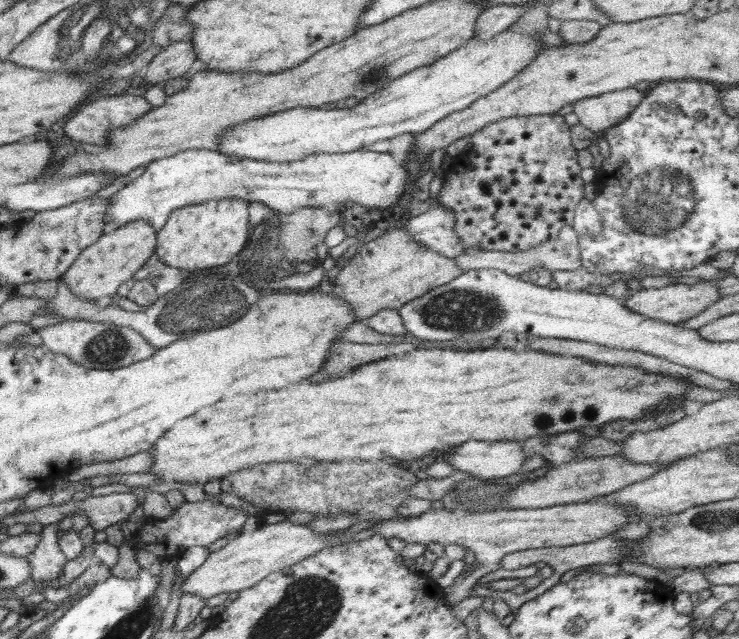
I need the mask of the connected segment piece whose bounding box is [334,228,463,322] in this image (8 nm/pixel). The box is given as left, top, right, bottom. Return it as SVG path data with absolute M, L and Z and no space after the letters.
M390 228L388 231L383 231L382 235L376 239L361 246L355 257L351 260L351 263L342 268L334 281L334 286L340 286L342 291L338 297L352 307L355 320L365 322L367 318L376 314L380 309L398 310L408 301L420 298L429 290L446 284L463 273L463 270L455 263L455 259L440 256L440 254L436 254L436 252L428 250L428 248L424 248L424 246L420 246L418 243L404 228Z

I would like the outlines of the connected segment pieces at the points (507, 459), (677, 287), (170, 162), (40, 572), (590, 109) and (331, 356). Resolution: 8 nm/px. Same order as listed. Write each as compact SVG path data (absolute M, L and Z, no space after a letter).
M470 440L454 448L445 462L460 473L486 480L518 474L526 459L520 440Z
M700 281L692 285L682 283L671 283L661 288L642 289L635 291L628 299L622 301L628 310L633 313L643 314L652 320L661 320L665 323L680 324L689 318L694 318L703 310L706 310L712 303L721 297L717 283L713 281Z
M210 149L183 150L171 157L149 162L142 175L112 195L111 203L107 208L107 223L114 222L122 226L127 222L142 219L152 223L154 230L158 232L173 210L224 198L241 198L250 203L261 202L274 211L286 214L302 207L322 207L332 203L340 208L356 202L368 208L385 209L394 206L404 192L407 178L404 164L406 162L397 163L391 154L363 151L363 149L347 153L309 154L290 162L259 161L248 157L236 158Z
M58 525L43 526L39 534L40 542L36 548L26 556L31 568L31 580L34 583L46 583L54 581L64 570L67 558L60 550L58 539Z
M635 87L614 90L572 104L572 111L578 116L579 123L597 134L624 121L645 97L646 92Z
M339 340L327 351L328 360L324 362L322 370L310 376L308 380L322 382L334 376L344 376L362 364L385 359L386 356L400 356L416 348L417 346L404 341L388 344L360 344Z

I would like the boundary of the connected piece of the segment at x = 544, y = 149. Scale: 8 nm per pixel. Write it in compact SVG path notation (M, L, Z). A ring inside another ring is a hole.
M558 114L522 116L504 118L491 122L474 134L470 135L470 143L462 152L453 157L448 169L444 173L444 184L439 192L439 204L448 207L455 216L455 231L460 237L465 253L474 255L482 250L486 252L528 252L538 248L541 242L557 239L558 233L565 226L572 226L574 222L574 210L584 196L584 181L580 177L582 168L578 165L578 149L572 144L570 127L565 119Z

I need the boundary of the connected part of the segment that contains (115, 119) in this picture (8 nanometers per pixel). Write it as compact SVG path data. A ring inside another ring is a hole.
M112 92L110 97L98 98L94 102L88 102L84 104L70 120L68 124L64 126L64 132L66 136L70 136L72 140L78 140L82 142L86 147L107 146L109 144L109 136L113 128L120 128L121 126L128 126L136 118L144 117L144 114L148 113L152 109L152 106L147 102L144 96L133 95L117 95Z

